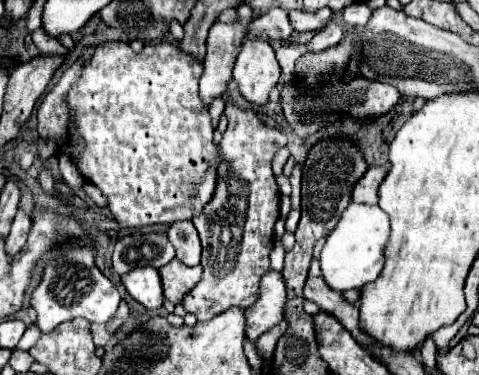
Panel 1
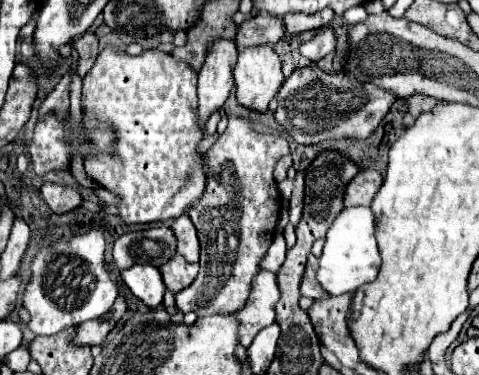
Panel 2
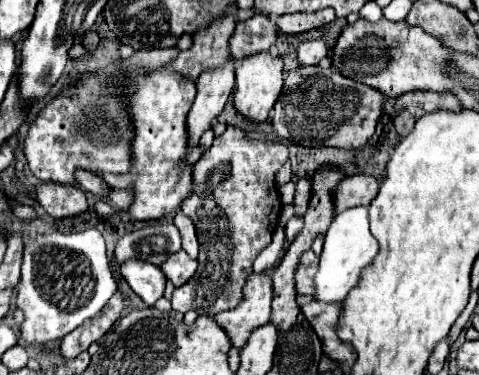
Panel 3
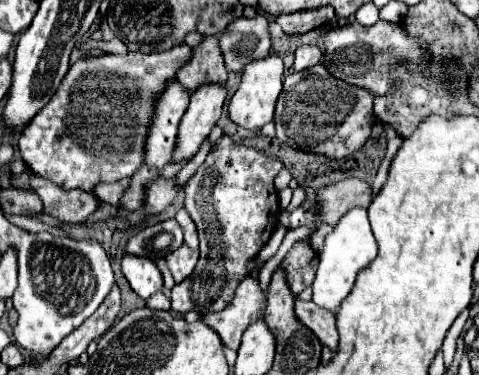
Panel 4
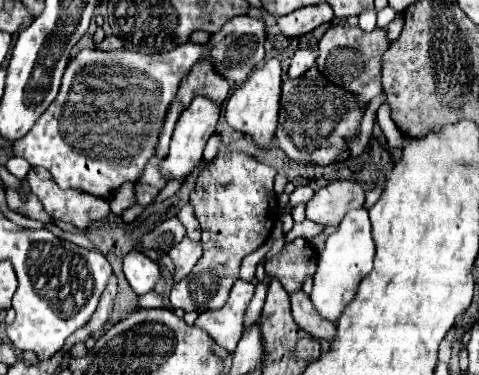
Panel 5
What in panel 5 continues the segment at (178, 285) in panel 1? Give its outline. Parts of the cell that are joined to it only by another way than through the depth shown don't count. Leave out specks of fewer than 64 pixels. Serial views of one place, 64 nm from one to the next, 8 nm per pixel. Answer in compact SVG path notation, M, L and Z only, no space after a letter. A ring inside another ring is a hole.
M184 236L184 240L180 244L176 244L176 248L168 250L168 256L172 258L172 262L176 266L176 278L174 280L182 280L194 268L194 264L200 260L202 242L192 242Z

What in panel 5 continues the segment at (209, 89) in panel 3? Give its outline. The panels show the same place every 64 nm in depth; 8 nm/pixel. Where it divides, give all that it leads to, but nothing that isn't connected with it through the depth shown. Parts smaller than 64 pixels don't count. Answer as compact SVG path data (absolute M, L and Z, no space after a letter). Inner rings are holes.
M196 96L190 104L188 110L184 110L176 122L176 128L174 128L174 134L172 134L172 144L170 144L170 152L168 156L160 162L160 174L164 178L170 178L170 180L186 180L192 170L200 164L202 160L202 150L208 142L208 138L216 132L216 124L218 124L218 118L220 118L220 108L204 98L204 96Z

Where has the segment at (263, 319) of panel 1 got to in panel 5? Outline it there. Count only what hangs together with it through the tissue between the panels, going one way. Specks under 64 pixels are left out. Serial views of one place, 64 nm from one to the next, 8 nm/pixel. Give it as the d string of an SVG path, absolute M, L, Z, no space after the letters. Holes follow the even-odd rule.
M238 280L232 286L232 292L226 300L226 304L218 310L206 310L196 318L196 326L222 348L228 352L234 352L238 340L242 338L244 328L244 312L248 308L248 302L254 296L254 284Z

